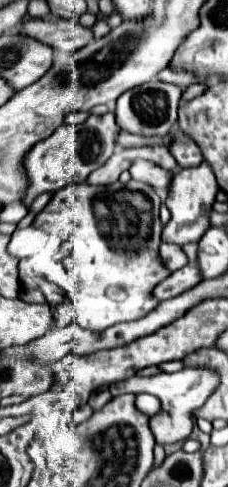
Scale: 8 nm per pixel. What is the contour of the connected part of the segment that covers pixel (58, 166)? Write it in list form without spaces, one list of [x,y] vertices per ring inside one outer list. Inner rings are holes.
[[[111,111],[105,115],[89,113],[87,121],[79,127],[61,125],[59,129],[55,129],[51,137],[39,141],[25,157],[25,173],[31,181],[31,187],[27,189],[27,197],[23,203],[29,207],[33,199],[45,191],[57,191],[69,183],[85,181],[91,171],[101,167],[113,155],[117,135],[119,125],[115,123],[115,113]]]

